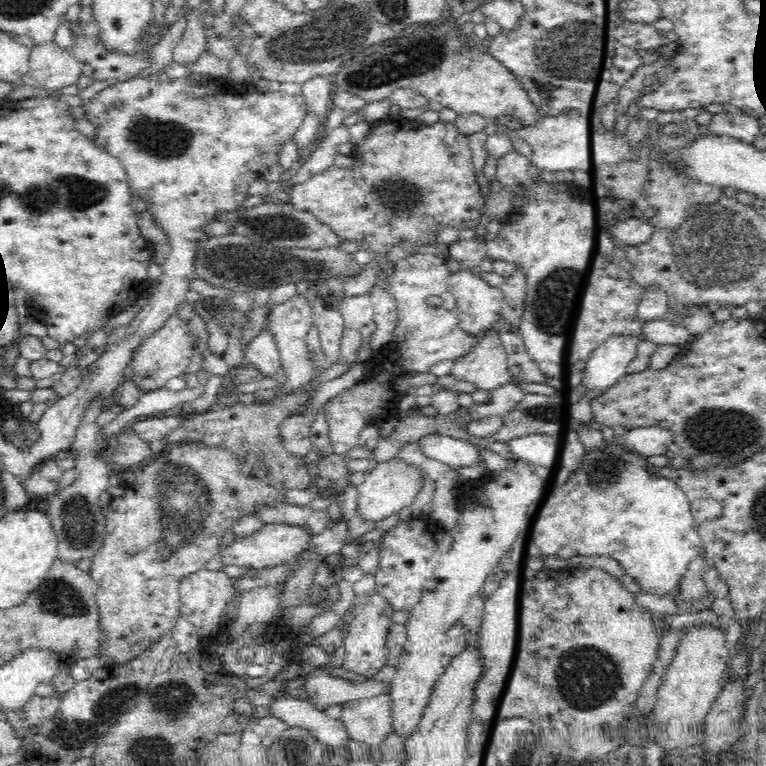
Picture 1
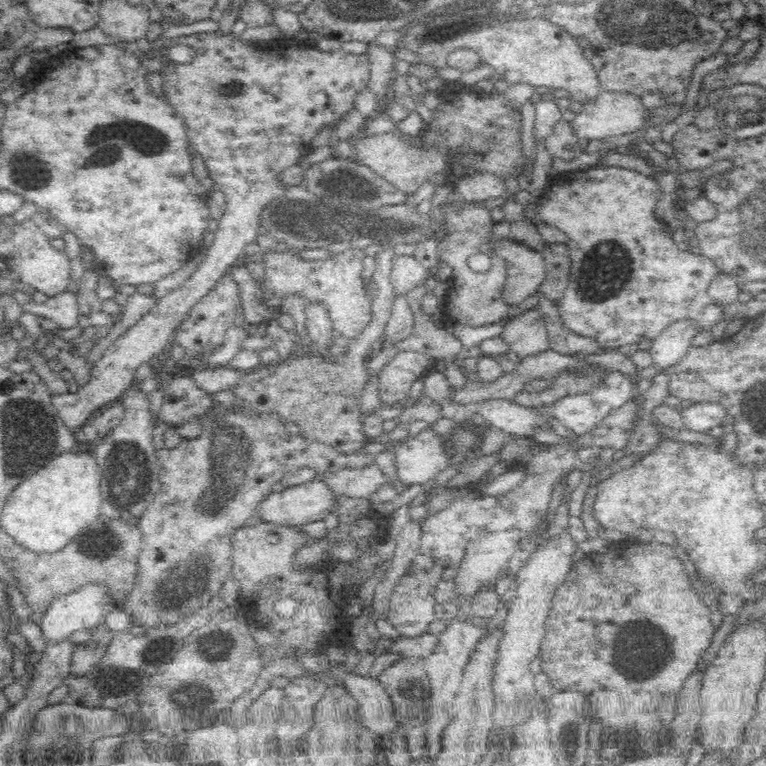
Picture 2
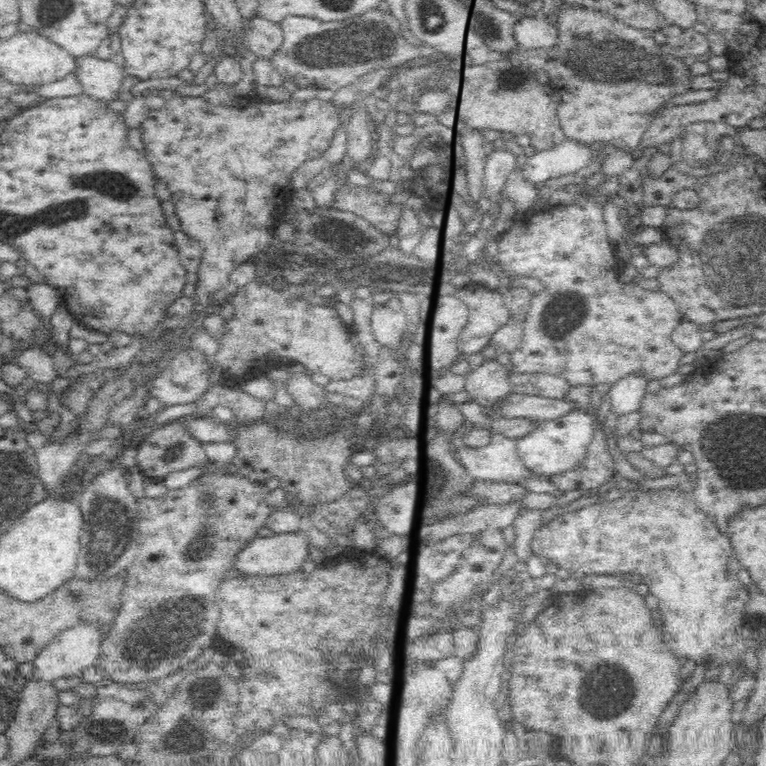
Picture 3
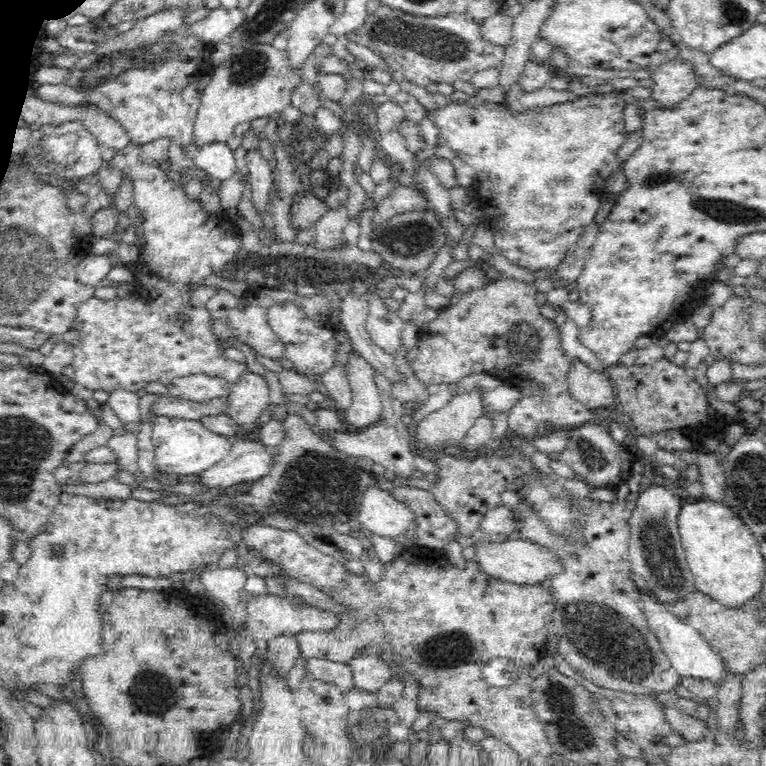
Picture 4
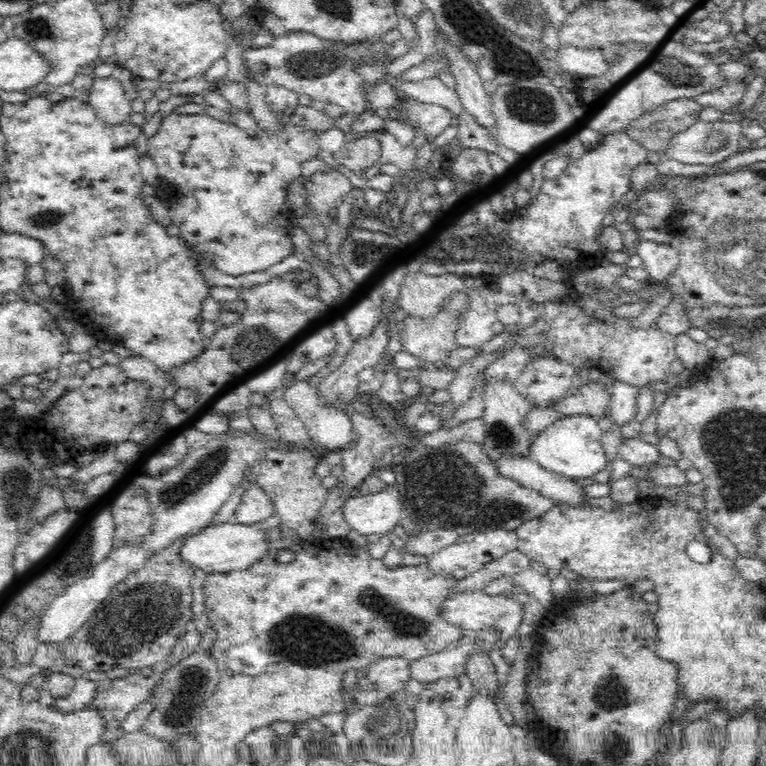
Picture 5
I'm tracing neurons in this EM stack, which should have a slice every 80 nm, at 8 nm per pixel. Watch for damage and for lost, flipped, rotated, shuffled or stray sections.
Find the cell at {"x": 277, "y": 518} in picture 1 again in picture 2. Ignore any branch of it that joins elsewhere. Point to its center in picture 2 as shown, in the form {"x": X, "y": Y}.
{"x": 365, "y": 484}

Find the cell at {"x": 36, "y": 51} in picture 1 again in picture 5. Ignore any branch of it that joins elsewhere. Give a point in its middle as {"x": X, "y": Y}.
{"x": 112, "y": 109}

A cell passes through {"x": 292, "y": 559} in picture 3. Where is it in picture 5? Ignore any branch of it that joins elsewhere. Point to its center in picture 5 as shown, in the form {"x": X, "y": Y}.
{"x": 224, "y": 548}

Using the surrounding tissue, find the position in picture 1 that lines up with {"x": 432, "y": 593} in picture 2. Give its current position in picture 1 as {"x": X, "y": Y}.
{"x": 393, "y": 633}

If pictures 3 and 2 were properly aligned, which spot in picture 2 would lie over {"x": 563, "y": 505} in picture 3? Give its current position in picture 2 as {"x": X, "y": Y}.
{"x": 600, "y": 466}

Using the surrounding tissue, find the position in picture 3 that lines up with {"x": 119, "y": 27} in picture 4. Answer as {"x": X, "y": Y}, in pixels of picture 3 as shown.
{"x": 652, "y": 35}

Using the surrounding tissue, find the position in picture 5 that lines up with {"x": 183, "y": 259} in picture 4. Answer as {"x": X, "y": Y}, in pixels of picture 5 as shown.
{"x": 559, "y": 242}

